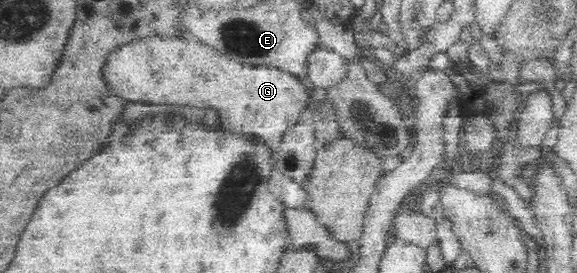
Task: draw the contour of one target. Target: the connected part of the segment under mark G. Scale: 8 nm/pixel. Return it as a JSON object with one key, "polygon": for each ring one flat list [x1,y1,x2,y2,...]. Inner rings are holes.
{"polygon":[[191,34,142,37,116,47,104,65,103,79,110,91,126,102,186,105,216,110,224,130,258,135,277,153,284,133,299,123,310,91,297,76,266,65,250,65,226,57]]}

